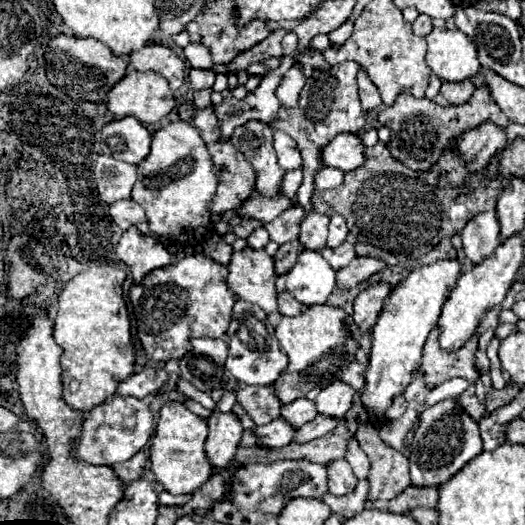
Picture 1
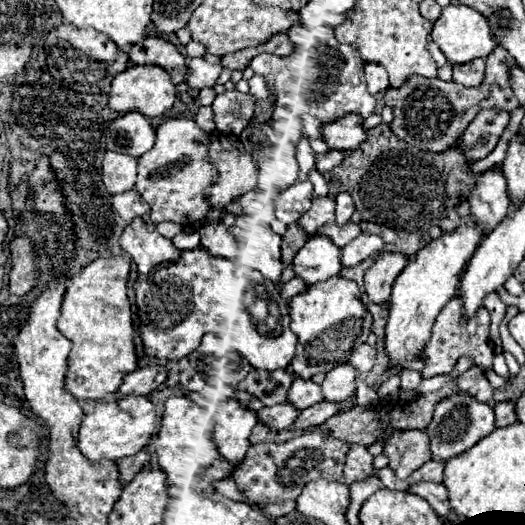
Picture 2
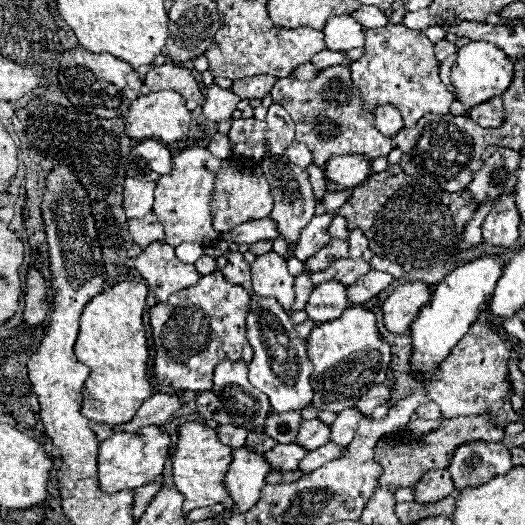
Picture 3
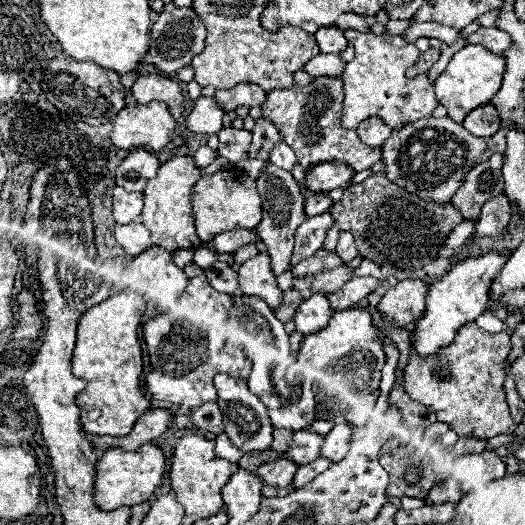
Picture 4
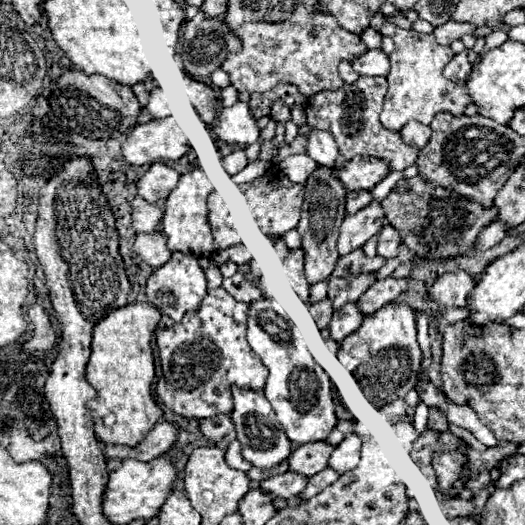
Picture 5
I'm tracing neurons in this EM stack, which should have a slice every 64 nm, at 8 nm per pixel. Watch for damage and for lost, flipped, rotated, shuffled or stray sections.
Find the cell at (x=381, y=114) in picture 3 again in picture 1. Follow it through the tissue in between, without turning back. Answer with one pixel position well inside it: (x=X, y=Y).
(x=369, y=97)

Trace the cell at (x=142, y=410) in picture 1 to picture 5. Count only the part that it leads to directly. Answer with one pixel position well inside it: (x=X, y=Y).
(x=136, y=491)

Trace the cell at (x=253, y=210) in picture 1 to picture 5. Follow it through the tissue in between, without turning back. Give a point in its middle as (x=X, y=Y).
(x=240, y=254)

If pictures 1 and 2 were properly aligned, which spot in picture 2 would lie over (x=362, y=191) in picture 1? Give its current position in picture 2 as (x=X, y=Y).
(x=373, y=169)

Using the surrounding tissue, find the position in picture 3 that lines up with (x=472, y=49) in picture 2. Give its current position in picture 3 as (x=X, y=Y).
(x=487, y=86)

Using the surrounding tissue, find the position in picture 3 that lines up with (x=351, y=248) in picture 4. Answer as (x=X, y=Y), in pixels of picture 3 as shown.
(x=360, y=242)

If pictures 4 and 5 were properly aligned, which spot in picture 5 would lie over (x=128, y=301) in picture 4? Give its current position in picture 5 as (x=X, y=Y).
(x=144, y=310)

